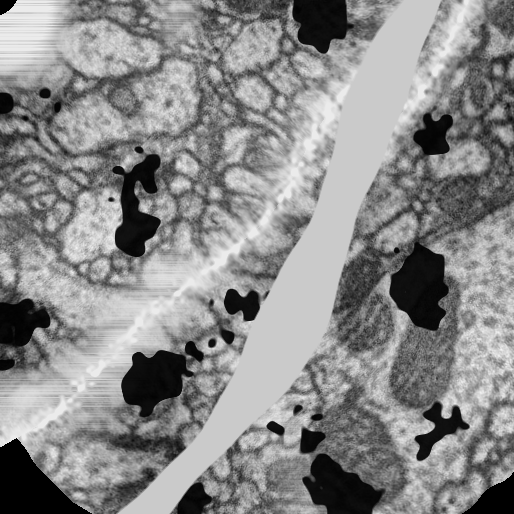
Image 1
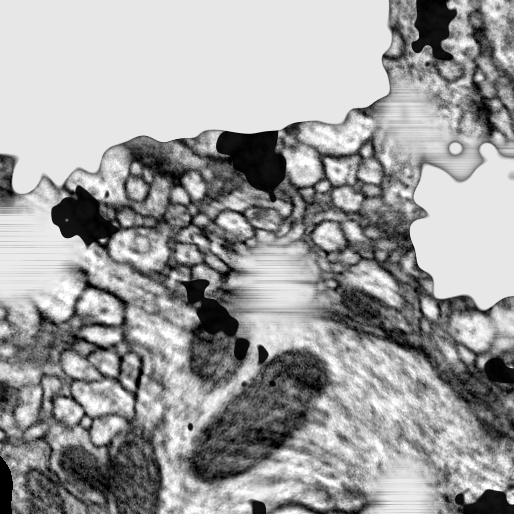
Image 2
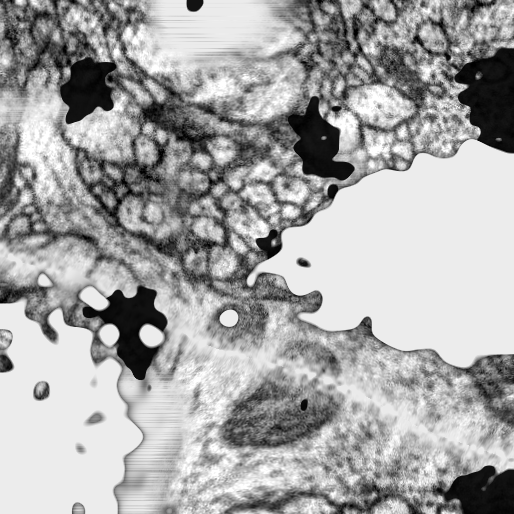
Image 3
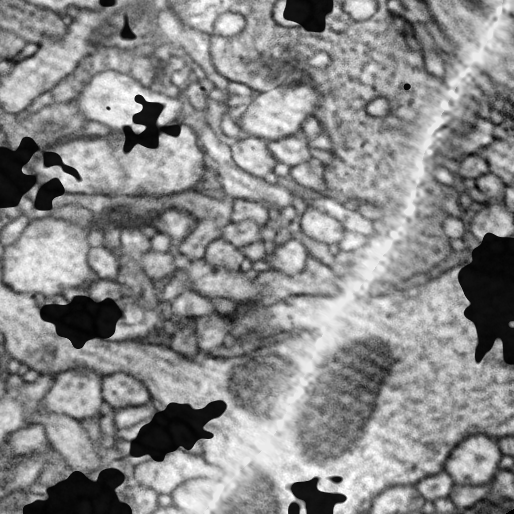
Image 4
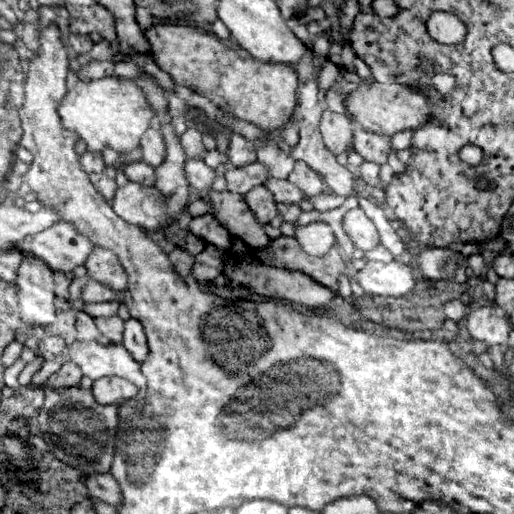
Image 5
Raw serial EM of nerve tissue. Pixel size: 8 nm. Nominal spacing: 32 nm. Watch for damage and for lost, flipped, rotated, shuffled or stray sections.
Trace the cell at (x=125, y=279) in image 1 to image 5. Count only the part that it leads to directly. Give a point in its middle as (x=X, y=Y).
(x=107, y=187)

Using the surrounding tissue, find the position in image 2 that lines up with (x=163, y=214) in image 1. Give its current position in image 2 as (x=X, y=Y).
(x=153, y=206)

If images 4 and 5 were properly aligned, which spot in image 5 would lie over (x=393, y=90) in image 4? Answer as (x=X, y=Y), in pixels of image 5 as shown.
(x=492, y=147)

